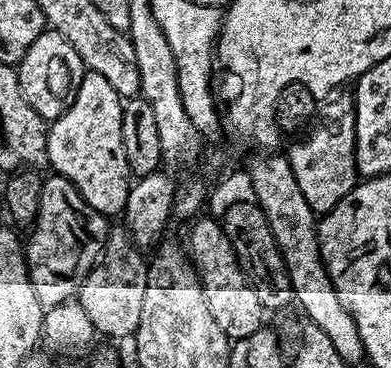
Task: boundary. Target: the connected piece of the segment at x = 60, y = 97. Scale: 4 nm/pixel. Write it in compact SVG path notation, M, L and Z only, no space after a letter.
M51 28L44 29L38 40L34 40L30 48L26 48L26 56L22 56L22 60L16 66L22 96L26 96L30 108L34 108L34 112L38 112L38 116L45 120L62 116L66 108L74 104L74 96L82 84L85 73L84 61L78 56L78 52L74 52L74 44L70 44L66 36Z

